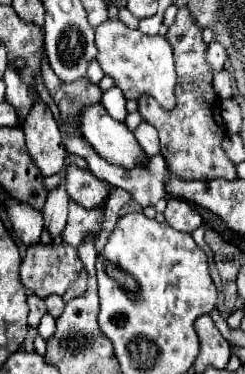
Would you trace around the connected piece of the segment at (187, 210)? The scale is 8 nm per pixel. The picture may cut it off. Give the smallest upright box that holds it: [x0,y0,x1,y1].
[164,197,202,233]

